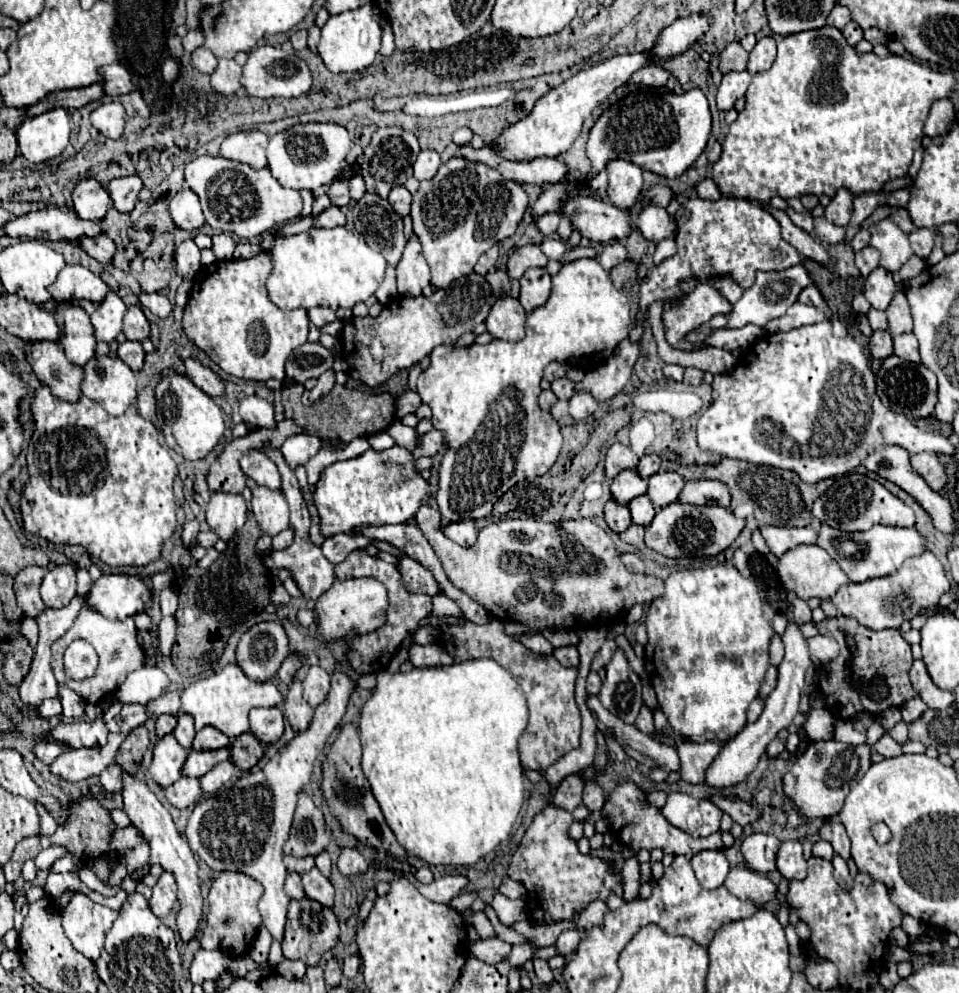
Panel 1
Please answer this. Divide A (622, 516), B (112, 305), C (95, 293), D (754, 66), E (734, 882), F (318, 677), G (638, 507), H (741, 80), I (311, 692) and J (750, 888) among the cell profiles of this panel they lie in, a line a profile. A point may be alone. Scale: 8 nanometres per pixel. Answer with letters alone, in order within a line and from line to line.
A
B
C
D
E J
F I
G
H

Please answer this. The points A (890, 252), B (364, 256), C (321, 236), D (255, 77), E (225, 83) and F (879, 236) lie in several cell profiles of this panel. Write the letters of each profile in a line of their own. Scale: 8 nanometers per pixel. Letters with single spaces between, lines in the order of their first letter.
A F
B C
D
E

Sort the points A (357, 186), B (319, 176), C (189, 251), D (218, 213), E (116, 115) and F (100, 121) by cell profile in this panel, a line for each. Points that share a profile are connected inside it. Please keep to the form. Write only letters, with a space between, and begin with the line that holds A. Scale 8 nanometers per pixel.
A
B
C
D
E F

